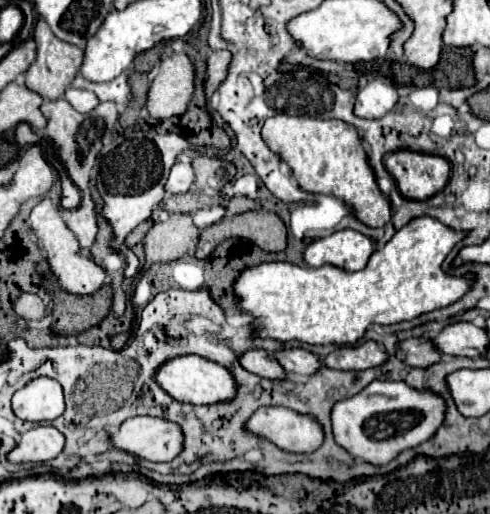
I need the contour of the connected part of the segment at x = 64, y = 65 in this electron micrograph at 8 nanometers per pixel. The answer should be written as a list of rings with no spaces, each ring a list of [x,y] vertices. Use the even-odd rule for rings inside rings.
[[[39,20],[35,24],[35,32],[33,32],[35,44],[37,44],[37,58],[35,62],[29,66],[29,70],[23,74],[25,76],[25,86],[33,92],[37,92],[41,98],[45,100],[57,100],[63,96],[65,88],[71,84],[71,80],[75,78],[75,74],[79,72],[79,64],[83,62],[83,50],[67,44],[63,40],[59,40],[51,28],[47,26],[45,20]]]

